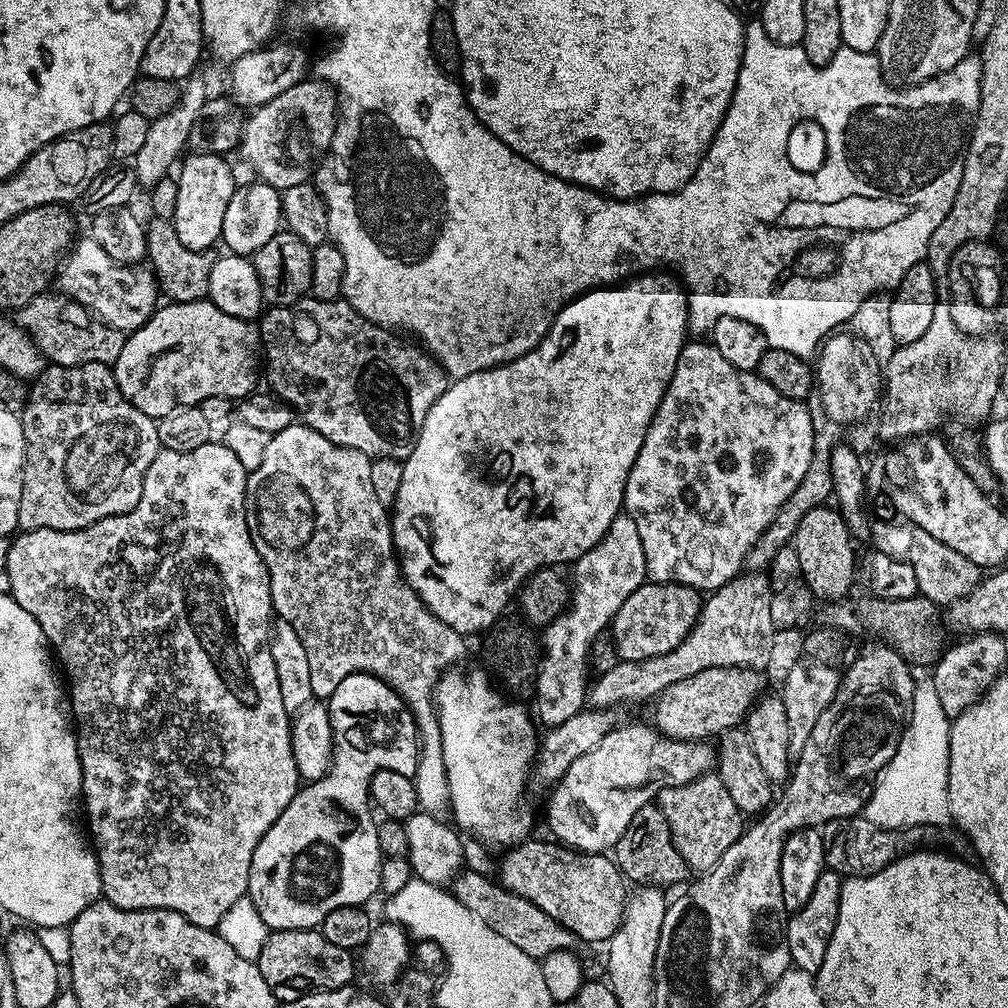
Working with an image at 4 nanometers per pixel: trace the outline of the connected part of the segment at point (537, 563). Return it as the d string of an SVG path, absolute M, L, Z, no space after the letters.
M649 270L611 286L592 288L583 292L560 309L552 320L548 333L538 342L533 352L527 352L509 364L487 368L469 376L453 379L447 390L430 406L426 422L418 434L418 442L408 459L403 461L402 482L396 501L390 509L392 543L400 561L404 580L418 594L418 598L446 626L455 632L484 634L503 615L508 603L524 586L524 581L540 568L571 565L586 550L598 546L598 542L610 530L610 522L621 515L624 507L624 491L630 470L642 450L642 442L648 433L650 422L668 389L674 366L678 366L678 354L684 349L688 326L688 293L675 275L665 275L660 270Z

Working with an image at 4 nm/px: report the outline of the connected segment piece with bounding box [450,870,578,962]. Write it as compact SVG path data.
M461 870L450 884L452 895L462 902L463 906L477 913L495 933L500 934L513 945L518 946L523 953L534 959L543 961L551 952L563 952L577 943L577 936L564 928L550 914L546 914L527 896L514 894L495 879L487 880L480 872Z

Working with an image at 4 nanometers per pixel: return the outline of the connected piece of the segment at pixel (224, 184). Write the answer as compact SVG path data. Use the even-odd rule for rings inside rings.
M192 152L183 157L179 165L178 173L175 177L178 186L178 206L174 210L171 221L176 228L178 239L182 241L182 246L190 250L203 252L211 249L212 243L219 241L222 237L222 218L226 218L226 206L230 206L230 198L235 194L238 181L232 177L232 168L227 164L223 155L214 152Z

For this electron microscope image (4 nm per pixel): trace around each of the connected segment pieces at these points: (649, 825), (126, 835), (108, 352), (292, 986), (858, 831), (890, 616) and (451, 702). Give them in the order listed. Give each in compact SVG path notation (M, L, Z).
M655 803L642 806L642 810L638 810L638 814L634 814L632 825L616 843L614 859L620 875L624 877L625 881L636 886L655 886L668 890L671 889L671 884L681 883L680 885L683 885L690 876L687 862L682 858L682 854L678 854L678 850L674 846L670 826L666 822L662 810Z
M209 442L196 450L189 450L185 453L161 447L160 453L157 454L150 466L150 470L146 470L146 478L142 486L142 498L134 510L130 510L121 516L107 516L105 520L100 520L88 528L79 528L73 532L50 530L49 528L29 528L21 531L9 543L8 562L6 565L6 571L10 578L11 596L16 599L18 606L22 606L22 610L26 610L40 623L40 628L44 631L45 641L50 645L51 651L54 653L55 659L66 677L67 687L70 689L70 712L74 717L76 745L78 746L80 765L82 766L82 808L86 813L86 824L90 829L90 840L94 845L96 861L100 864L100 890L103 899L109 900L114 906L125 908L126 910L165 908L171 912L182 914L190 922L194 922L194 926L210 929L215 929L223 921L226 910L230 910L230 906L234 906L234 902L238 902L238 898L242 898L247 893L252 855L254 850L258 850L258 842L262 842L266 830L270 830L270 826L274 826L274 822L278 822L282 810L286 810L286 806L290 806L290 802L295 798L302 784L300 771L294 762L290 714L286 710L286 706L282 706L282 690L278 690L278 670L274 666L274 658L272 657L270 633L274 628L274 609L272 607L270 578L268 577L266 566L254 546L252 536L248 533L248 519L246 518L246 506L244 505L246 502L248 473L242 466L242 462L238 462L234 450L230 450L222 442L216 442L216 444L215 442Z
M55 294L36 296L25 308L19 309L19 327L31 336L45 361L62 366L79 364L115 365L118 354L122 354L126 336L117 328L111 328L103 320L92 315L70 296Z
M318 930L269 931L258 949L258 963L266 986L276 995L277 1001L297 1000L311 992L325 992L349 987L358 972L358 964L352 961L353 953L342 946L334 946Z
M849 818L832 820L823 825L824 862L831 871L848 878L863 878L894 864L899 856L915 849L928 836L929 829L922 828L876 828L869 820Z
M849 594L842 600L834 600L823 605L823 623L829 628L837 628L848 633L849 637L868 635L879 641L890 643L908 661L909 665L935 665L945 651L945 625L936 617L937 605L919 594L901 600L882 600L871 594L856 596Z
M472 672L468 680L451 680L450 677L448 674L441 676L434 693L442 730L442 756L446 758L450 816L456 819L454 824L457 829L468 831L492 848L515 848L533 835L532 812L528 808L520 808L520 803L524 800L528 775L533 775L534 761L538 755L537 725L529 709L527 712L520 704L504 704L503 698L492 689L486 673Z

